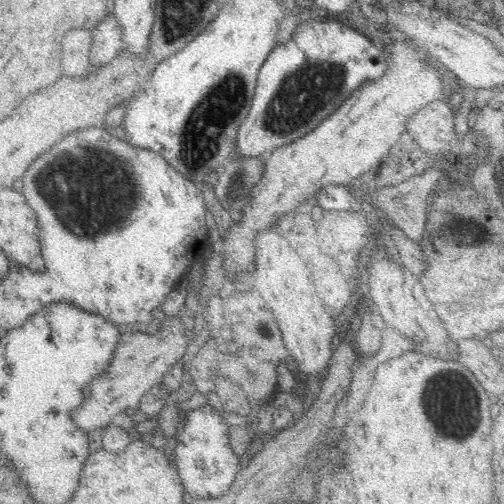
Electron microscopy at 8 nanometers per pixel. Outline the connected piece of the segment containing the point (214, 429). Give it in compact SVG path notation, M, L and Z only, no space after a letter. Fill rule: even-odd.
M195 407L180 410L180 424L176 429L171 453L186 492L202 498L219 497L230 490L236 474L243 467L240 456L234 452L232 441L228 438L226 422L216 422L215 407ZM186 414L186 420L182 418Z

